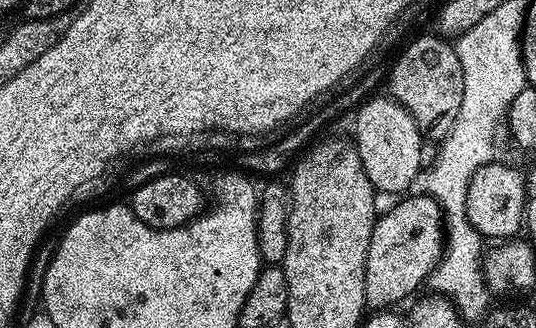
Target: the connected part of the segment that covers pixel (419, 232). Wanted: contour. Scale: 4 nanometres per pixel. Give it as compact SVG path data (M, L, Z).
M413 194L401 198L373 225L365 265L365 303L369 310L387 310L429 280L445 254L445 215L434 198Z

